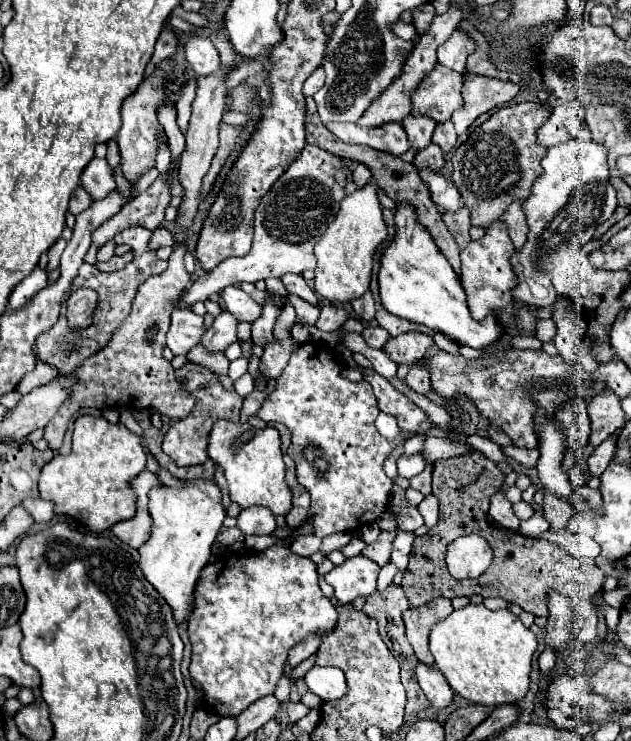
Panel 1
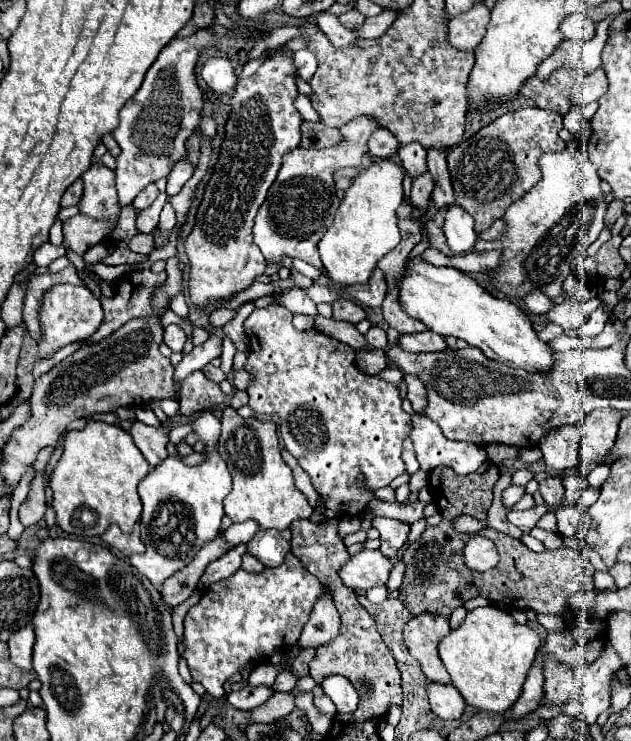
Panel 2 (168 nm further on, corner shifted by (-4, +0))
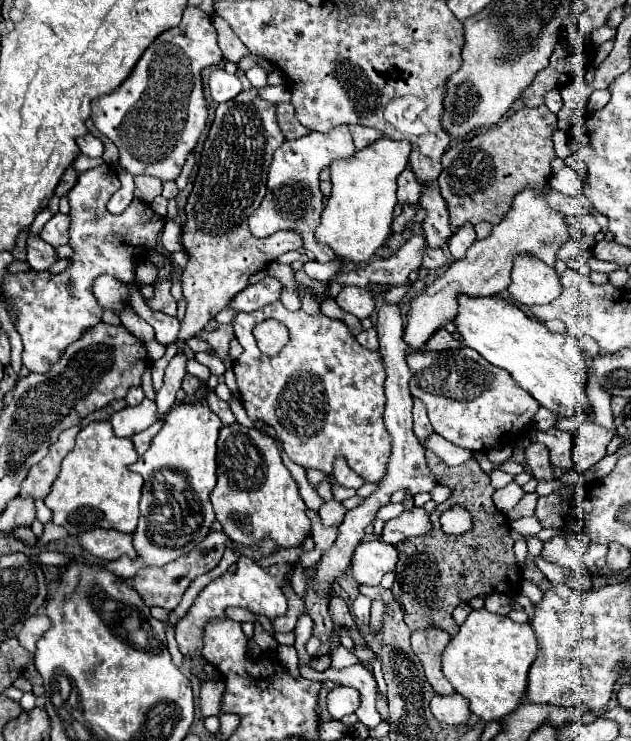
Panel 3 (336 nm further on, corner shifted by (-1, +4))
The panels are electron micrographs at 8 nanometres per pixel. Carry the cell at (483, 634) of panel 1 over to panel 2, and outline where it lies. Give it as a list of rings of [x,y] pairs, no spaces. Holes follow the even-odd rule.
[[[494,605],[468,611],[460,627],[440,639],[440,659],[450,673],[452,685],[462,693],[468,705],[480,711],[506,713],[522,693],[528,671],[532,669],[540,637],[528,625],[520,625],[514,617]]]

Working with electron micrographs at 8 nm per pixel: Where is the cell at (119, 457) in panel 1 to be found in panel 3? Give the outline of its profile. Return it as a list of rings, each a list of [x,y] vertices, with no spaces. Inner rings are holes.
[[[93,421],[89,423],[75,441],[75,447],[61,463],[59,477],[53,481],[49,495],[45,497],[45,505],[53,511],[53,523],[65,527],[71,535],[79,535],[87,529],[115,529],[121,533],[135,533],[139,519],[139,499],[143,479],[133,473],[129,467],[139,459],[131,439],[117,437],[111,429],[109,421]]]

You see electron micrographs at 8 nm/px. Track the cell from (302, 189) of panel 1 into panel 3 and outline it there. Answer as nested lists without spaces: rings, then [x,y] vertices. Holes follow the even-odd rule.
[[[339,125],[329,133],[309,133],[305,137],[285,141],[273,155],[273,163],[267,173],[267,195],[261,207],[249,217],[249,229],[255,237],[267,237],[279,229],[295,229],[303,235],[303,247],[315,253],[319,263],[335,259],[329,247],[317,247],[315,229],[321,223],[323,195],[319,191],[319,173],[333,159],[351,157],[355,145],[351,143],[351,133],[347,125]]]

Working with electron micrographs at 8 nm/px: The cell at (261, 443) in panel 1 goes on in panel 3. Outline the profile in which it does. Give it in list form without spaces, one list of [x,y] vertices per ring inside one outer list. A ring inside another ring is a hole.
[[[235,423],[221,429],[217,445],[217,485],[211,491],[211,503],[215,519],[223,525],[223,531],[229,535],[229,539],[239,547],[253,547],[265,539],[275,541],[279,549],[299,547],[311,535],[311,519],[305,513],[307,507],[299,495],[299,487],[283,465],[275,441],[257,429]]]

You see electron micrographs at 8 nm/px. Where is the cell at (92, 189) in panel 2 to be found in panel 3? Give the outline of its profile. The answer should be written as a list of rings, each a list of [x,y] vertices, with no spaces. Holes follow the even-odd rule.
[[[105,163],[79,173],[75,187],[67,195],[71,205],[69,245],[73,249],[69,267],[55,275],[29,269],[25,273],[7,273],[3,277],[1,293],[7,307],[17,315],[15,329],[23,341],[23,365],[31,373],[49,373],[65,349],[77,341],[85,329],[101,321],[103,311],[93,295],[93,281],[99,275],[109,273],[119,281],[131,283],[135,277],[135,259],[145,257],[147,251],[155,251],[157,247],[165,217],[157,215],[149,203],[135,198],[121,215],[111,215],[105,209],[105,203],[119,187],[117,171]]]

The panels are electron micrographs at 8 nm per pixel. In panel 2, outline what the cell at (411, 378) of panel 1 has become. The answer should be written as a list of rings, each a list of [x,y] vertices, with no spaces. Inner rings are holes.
[[[404,375],[404,383],[406,383],[406,387],[408,387],[408,393],[406,393],[406,397],[410,399],[410,403],[412,403],[412,409],[416,411],[416,413],[422,413],[424,411],[424,407],[426,407],[426,387],[424,387],[424,383],[418,379],[418,377],[414,377],[414,375]]]

